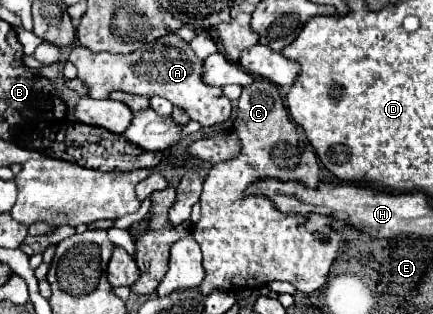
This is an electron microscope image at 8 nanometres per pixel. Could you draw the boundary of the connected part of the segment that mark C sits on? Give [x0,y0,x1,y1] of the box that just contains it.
[192,79,348,295]

